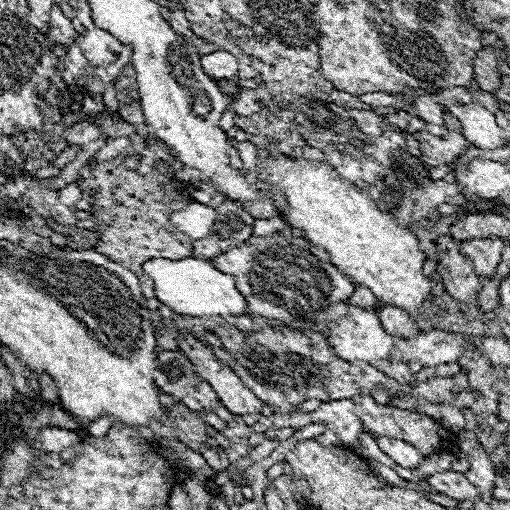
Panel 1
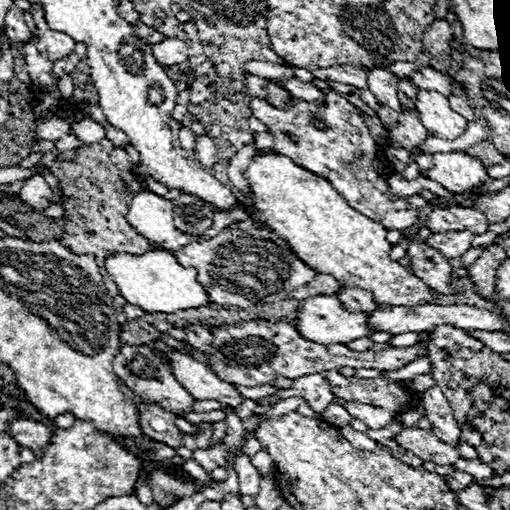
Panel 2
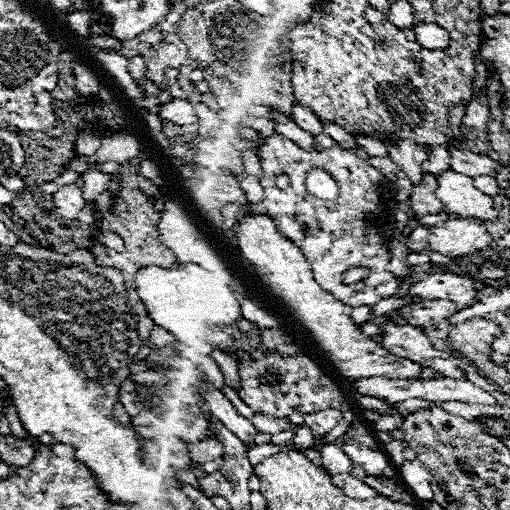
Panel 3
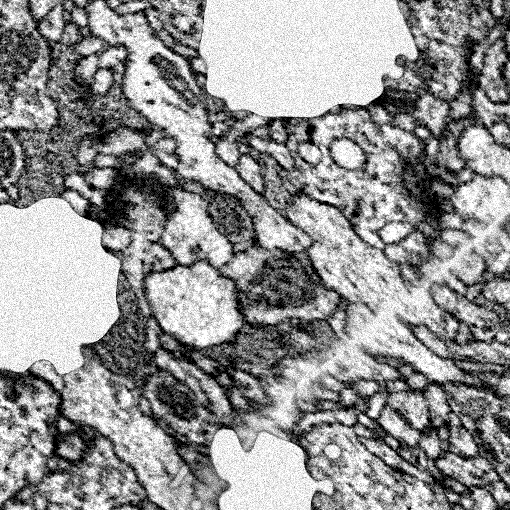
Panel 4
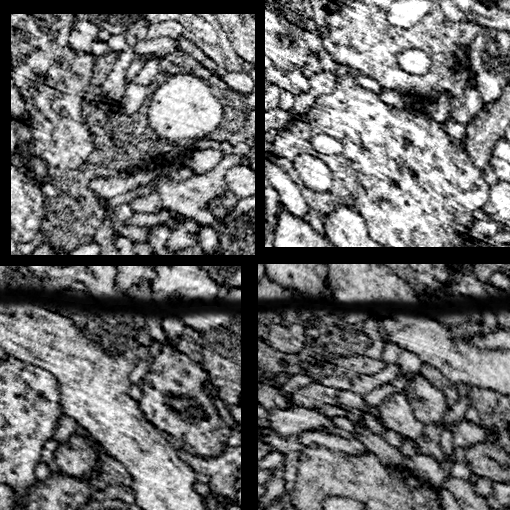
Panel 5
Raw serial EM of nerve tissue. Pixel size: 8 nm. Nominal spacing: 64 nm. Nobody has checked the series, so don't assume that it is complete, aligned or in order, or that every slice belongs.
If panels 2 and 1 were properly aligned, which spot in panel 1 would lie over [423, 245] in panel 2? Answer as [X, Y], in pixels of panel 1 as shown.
[455, 257]

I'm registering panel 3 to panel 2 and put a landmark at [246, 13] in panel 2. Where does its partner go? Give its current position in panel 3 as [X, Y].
[273, 62]

